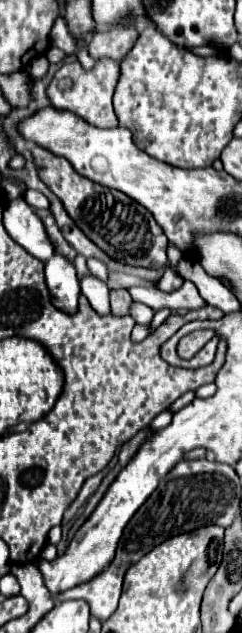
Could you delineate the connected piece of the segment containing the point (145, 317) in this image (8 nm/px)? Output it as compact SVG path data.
M132 303L130 307L130 315L136 319L136 323L150 323L152 317L154 317L154 311L148 307L148 305L142 305L142 303Z

